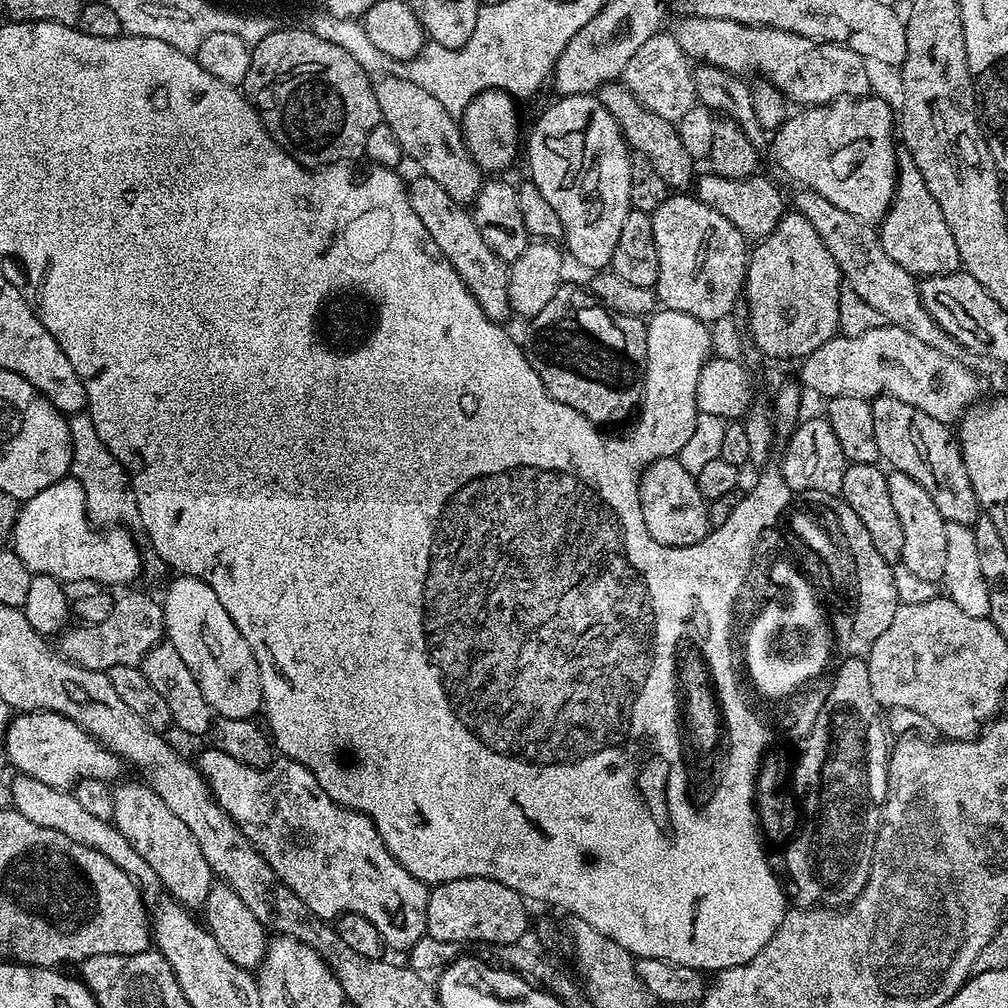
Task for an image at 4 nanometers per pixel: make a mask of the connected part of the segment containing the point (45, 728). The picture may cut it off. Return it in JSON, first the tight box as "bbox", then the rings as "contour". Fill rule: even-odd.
{"bbox":[2,712,121,790],"contour":[[[21,712],[13,715],[2,748],[19,775],[34,778],[51,788],[68,790],[88,776],[105,782],[121,779],[120,757],[102,747],[93,736],[86,734],[86,730],[82,730],[82,726],[70,722],[70,718],[62,714]]]}

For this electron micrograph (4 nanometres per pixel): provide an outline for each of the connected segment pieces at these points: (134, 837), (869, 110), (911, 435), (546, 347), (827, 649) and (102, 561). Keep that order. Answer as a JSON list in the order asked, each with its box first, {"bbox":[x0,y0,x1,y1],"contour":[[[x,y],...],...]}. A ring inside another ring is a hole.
[{"bbox":[111,782,214,910],"contour":[[[120,782],[112,788],[112,798],[114,800],[114,814],[111,823],[115,824],[117,830],[142,854],[142,858],[150,865],[150,870],[158,874],[164,891],[172,899],[184,905],[189,910],[199,909],[206,902],[214,883],[212,867],[202,858],[202,849],[198,846],[194,834],[182,822],[182,818],[177,818],[154,794],[154,790],[143,782],[137,784],[124,784]]]},{"bbox":[770,94,898,222],"contour":[[[873,94],[859,98],[833,100],[831,104],[804,106],[789,115],[784,125],[771,137],[770,153],[780,168],[801,189],[822,194],[838,210],[854,214],[869,222],[879,222],[888,213],[892,195],[896,193],[898,175],[898,136],[894,131],[894,109]]]},{"bbox":[871,396,982,524],"contour":[[[894,396],[875,397],[871,405],[874,414],[874,438],[878,438],[881,457],[885,461],[888,459],[895,471],[910,474],[910,478],[914,478],[914,482],[918,482],[918,486],[922,486],[922,490],[926,490],[926,494],[934,498],[934,506],[938,506],[938,514],[942,514],[945,522],[975,524],[982,509],[980,503],[976,501],[974,486],[970,486],[970,474],[966,474],[964,455],[960,453],[960,442],[953,429]]]},{"bbox":[522,283,648,426],"contour":[[[561,283],[554,298],[546,302],[546,307],[527,321],[528,337],[522,340],[524,355],[530,366],[534,366],[545,390],[555,400],[578,410],[578,414],[597,426],[620,424],[631,412],[633,415],[637,411],[642,399],[648,329],[641,317],[613,312],[601,304],[587,287],[575,288],[568,283]]]},{"bbox":[742,584,833,698],"contour":[[[800,584],[800,592],[796,592],[795,600],[788,604],[788,608],[763,608],[752,620],[748,633],[742,636],[742,660],[746,665],[748,680],[758,689],[759,695],[780,696],[787,698],[799,692],[805,686],[811,685],[816,677],[823,675],[828,667],[828,659],[832,656],[833,633],[830,631],[830,620],[825,616],[823,620],[816,620],[812,616],[812,599],[817,597],[813,585]]]},{"bbox":[10,478,142,586],"contour":[[[65,478],[38,490],[34,498],[19,505],[10,547],[37,576],[53,576],[61,582],[90,580],[101,586],[128,584],[142,572],[142,548],[128,531],[124,526],[97,530],[84,508],[82,486],[77,480]]]}]

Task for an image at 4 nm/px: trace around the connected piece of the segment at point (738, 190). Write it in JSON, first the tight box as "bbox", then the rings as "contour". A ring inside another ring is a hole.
{"bbox":[694,171,786,242],"contour":[[[705,171],[706,174],[697,175],[694,180],[694,195],[710,210],[718,210],[722,218],[730,218],[730,222],[749,242],[759,241],[770,235],[776,224],[786,213],[784,200],[780,192],[767,180],[763,174],[747,176],[741,180],[722,178],[716,172]]]}

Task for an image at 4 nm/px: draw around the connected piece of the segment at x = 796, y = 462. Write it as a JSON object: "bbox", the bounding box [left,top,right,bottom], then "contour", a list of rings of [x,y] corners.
{"bbox":[778,416,848,497],"contour":[[[812,416],[809,420],[801,419],[791,429],[792,437],[784,448],[784,461],[778,464],[778,470],[784,476],[793,493],[825,492],[835,497],[842,490],[842,474],[848,469],[848,459],[844,457],[842,442],[834,434],[834,426],[823,416]]]}

